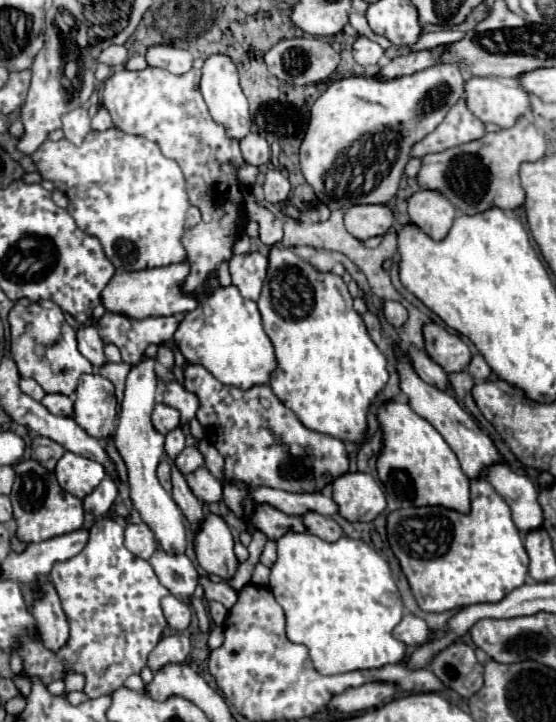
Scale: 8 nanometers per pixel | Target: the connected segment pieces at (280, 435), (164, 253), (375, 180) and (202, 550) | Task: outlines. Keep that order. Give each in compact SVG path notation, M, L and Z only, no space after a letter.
M187 365L185 367L185 387L199 397L197 419L205 429L205 437L215 445L219 455L225 459L223 473L233 483L243 483L251 489L255 487L273 487L287 493L317 493L323 491L335 477L349 473L349 451L343 441L315 433L307 429L297 415L287 409L271 391L269 385L257 385L253 389L241 391L237 387L223 385L215 379L203 365Z
M111 127L103 133L91 131L79 147L67 139L45 141L31 157L43 179L49 179L59 191L65 191L69 197L67 211L85 233L101 241L103 251L117 271L141 271L185 261L187 253L181 245L181 237L185 231L185 213L191 207L185 177L179 165L167 159L155 143Z
M435 65L391 81L379 81L375 77L347 77L331 83L311 107L309 125L299 149L299 165L305 181L313 187L315 197L331 211L345 211L353 205L383 205L393 199L405 163L409 161L411 145L421 141L443 121L449 107L463 97L463 85L465 79L455 65Z
M209 513L207 521L203 521L203 529L199 529L199 537L195 537L199 565L207 573L229 581L239 569L239 559L233 551L233 545L235 541L225 521Z

